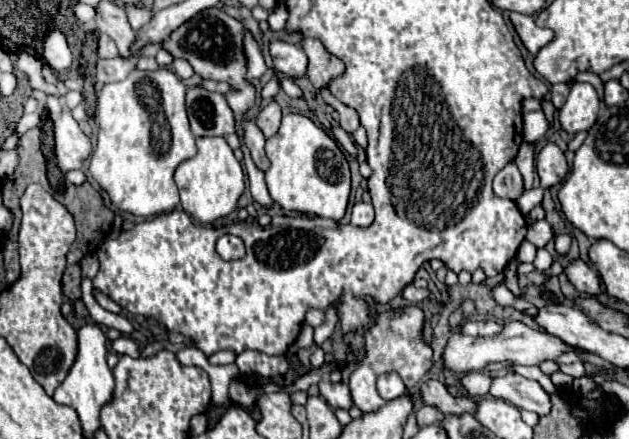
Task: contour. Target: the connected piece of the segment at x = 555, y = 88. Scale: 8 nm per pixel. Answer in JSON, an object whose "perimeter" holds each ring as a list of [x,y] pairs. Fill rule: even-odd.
{"perimeter":[[[572,78],[571,80],[569,80],[569,82],[554,84],[552,86],[551,102],[553,103],[553,105],[555,106],[557,110],[559,110],[563,106],[570,92],[570,87],[573,84],[573,81],[574,79]]]}

